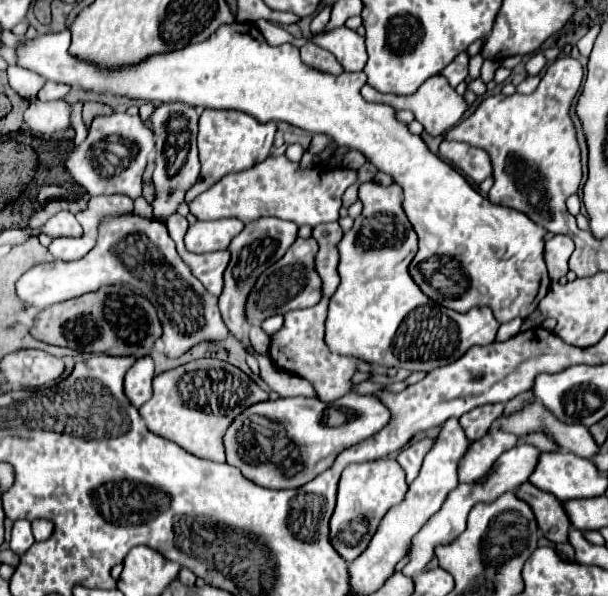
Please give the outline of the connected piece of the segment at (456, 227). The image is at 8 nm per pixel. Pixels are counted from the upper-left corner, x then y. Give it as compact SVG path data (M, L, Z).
M239 21L225 23L203 43L191 43L191 47L169 51L167 55L153 55L151 59L143 59L143 63L139 65L127 65L127 67L99 67L91 61L71 55L69 45L71 45L69 29L41 35L17 49L19 57L17 63L25 69L39 73L47 81L65 83L71 87L77 85L97 95L111 93L115 97L143 99L155 103L183 101L193 107L243 111L261 123L285 121L313 135L323 133L331 137L337 143L337 147L357 149L367 157L367 161L371 161L377 167L377 171L391 175L393 181L403 187L403 211L419 237L419 249L409 265L409 275L419 285L419 289L425 291L429 299L457 313L467 313L471 307L489 307L499 323L507 323L515 317L525 319L535 309L541 279L545 279L547 275L547 267L543 261L543 235L547 231L535 225L521 211L493 205L489 199L481 197L463 179L459 171L455 171L449 163L433 155L419 135L409 133L407 125L395 119L393 107L365 101L359 93L363 83L367 83L365 73L341 73L335 77L305 67L301 63L297 47L287 43L271 47L261 35L261 31L255 27L255 23L239 23Z

